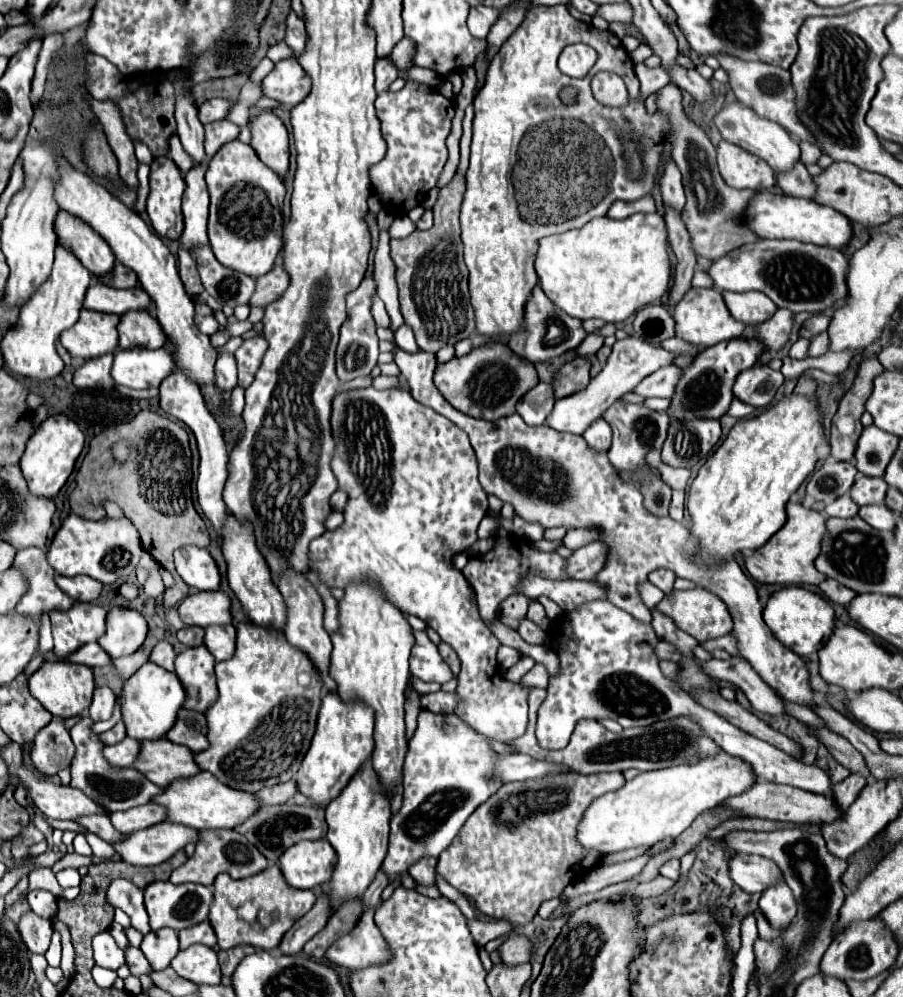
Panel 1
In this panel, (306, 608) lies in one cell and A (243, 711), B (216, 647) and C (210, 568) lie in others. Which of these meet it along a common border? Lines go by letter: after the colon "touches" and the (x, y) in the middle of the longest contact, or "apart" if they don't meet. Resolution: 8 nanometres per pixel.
A: touches (307, 657)
B: apart
C: apart

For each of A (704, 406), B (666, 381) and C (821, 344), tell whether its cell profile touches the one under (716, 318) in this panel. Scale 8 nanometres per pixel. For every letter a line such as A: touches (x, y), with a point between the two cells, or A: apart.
A: touches (720, 341)
B: apart
C: apart

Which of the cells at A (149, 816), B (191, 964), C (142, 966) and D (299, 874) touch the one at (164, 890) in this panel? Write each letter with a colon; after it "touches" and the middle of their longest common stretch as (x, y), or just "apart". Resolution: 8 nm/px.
A: apart
B: apart
C: apart
D: apart

